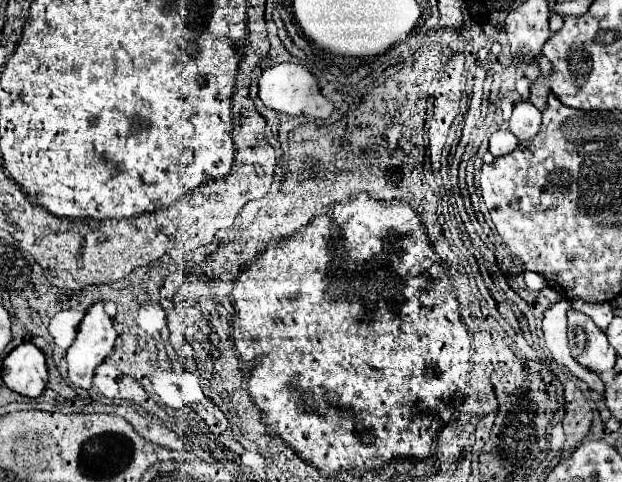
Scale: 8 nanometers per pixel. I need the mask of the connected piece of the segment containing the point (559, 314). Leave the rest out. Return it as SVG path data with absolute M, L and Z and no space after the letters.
M561 299L559 303L555 303L553 307L549 307L547 311L545 311L545 315L543 315L543 337L545 337L545 343L547 343L547 347L549 347L549 351L553 351L553 357L557 359L557 363L561 363L561 365L565 365L571 373L575 373L579 379L583 379L587 385L589 385L589 389L593 389L593 391L597 391L599 395L603 395L603 391L605 391L605 387L603 387L603 381L595 375L595 373L591 373L589 369L585 369L585 367L581 367L581 365L577 365L577 361L571 357L571 353L569 353L569 347L567 347L567 309L569 309L571 305L565 301L565 299Z

